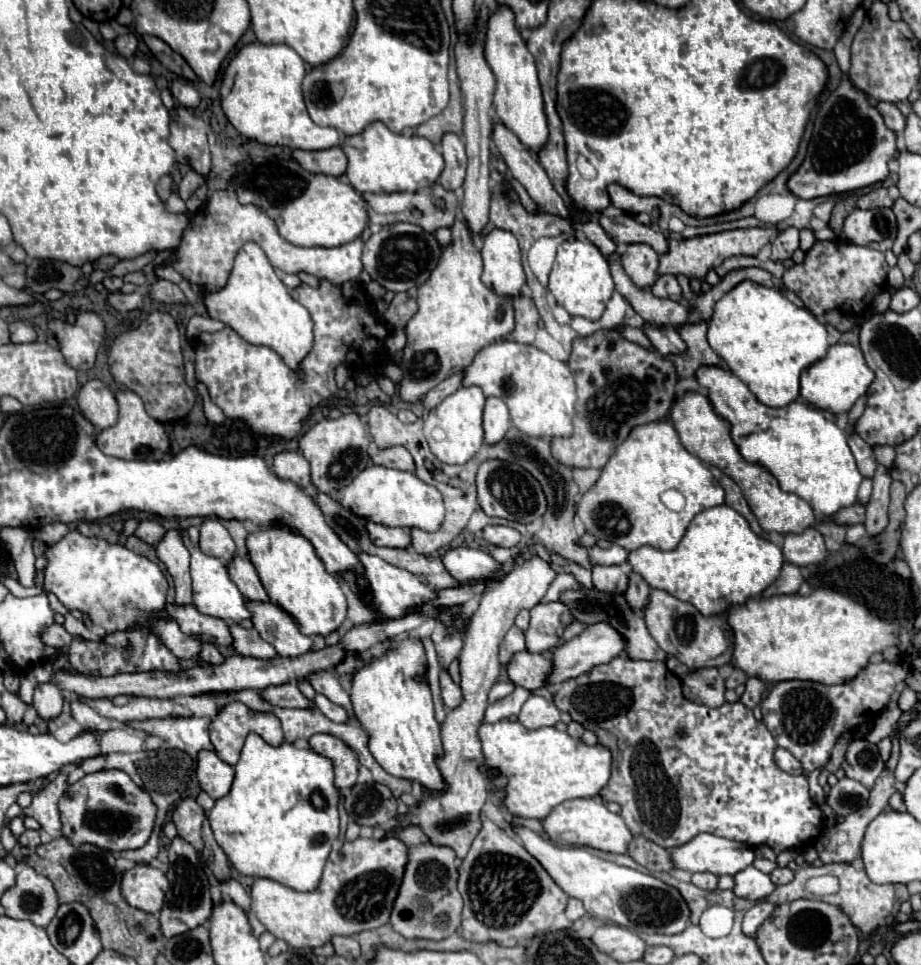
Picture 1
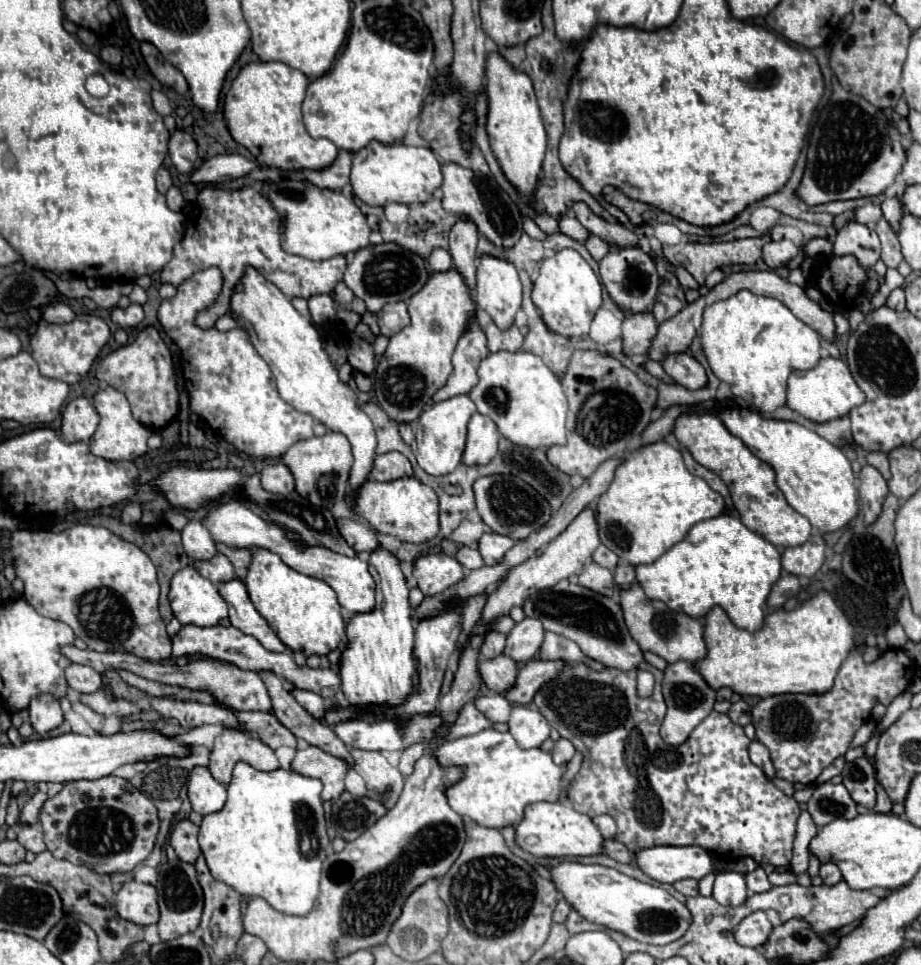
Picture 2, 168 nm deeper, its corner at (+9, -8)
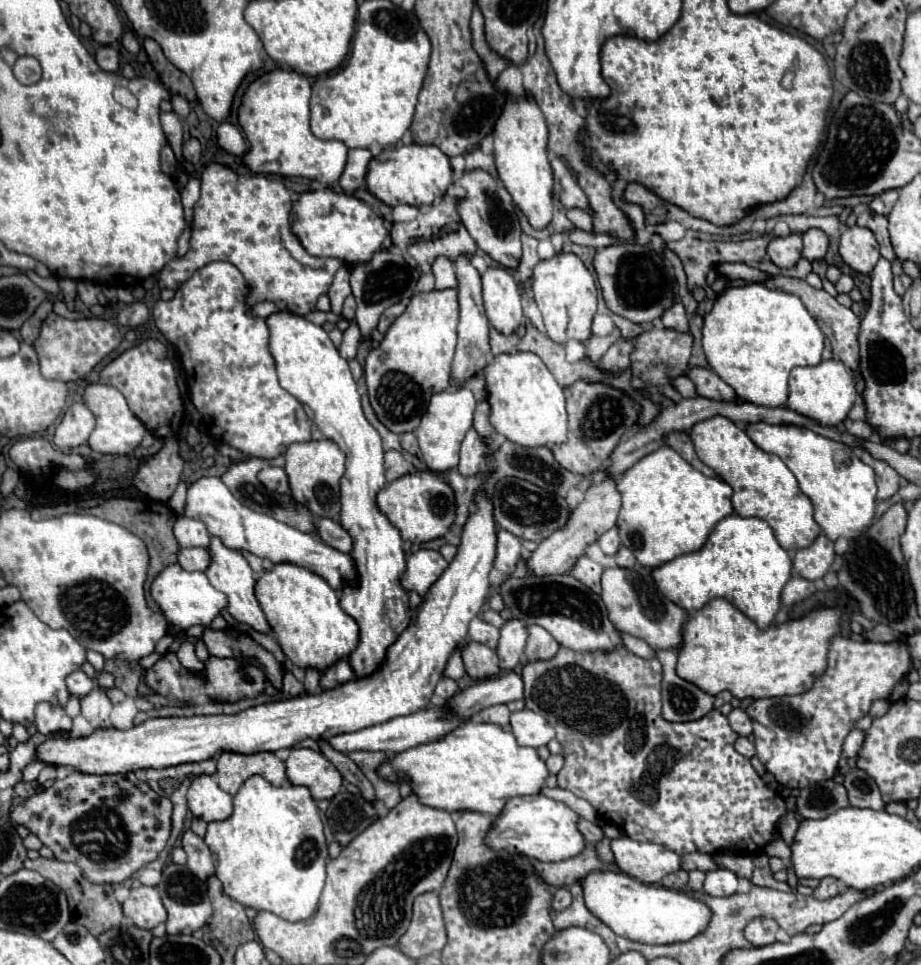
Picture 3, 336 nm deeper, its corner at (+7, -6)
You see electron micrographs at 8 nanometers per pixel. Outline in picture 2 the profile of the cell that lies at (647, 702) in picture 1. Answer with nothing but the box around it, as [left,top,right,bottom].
[533,662,799,866]

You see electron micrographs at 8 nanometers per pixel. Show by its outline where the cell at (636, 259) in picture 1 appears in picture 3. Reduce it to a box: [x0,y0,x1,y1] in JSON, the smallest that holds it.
[595,244,673,324]

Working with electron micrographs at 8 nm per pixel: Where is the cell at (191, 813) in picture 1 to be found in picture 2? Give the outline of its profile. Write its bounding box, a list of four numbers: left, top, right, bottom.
[171,820,201,864]

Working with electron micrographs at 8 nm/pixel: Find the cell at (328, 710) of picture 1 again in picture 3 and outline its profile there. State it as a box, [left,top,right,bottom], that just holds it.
[283,672,305,696]

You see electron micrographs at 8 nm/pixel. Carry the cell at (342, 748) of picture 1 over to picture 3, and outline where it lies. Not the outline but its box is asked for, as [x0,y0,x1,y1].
[285,748,343,800]

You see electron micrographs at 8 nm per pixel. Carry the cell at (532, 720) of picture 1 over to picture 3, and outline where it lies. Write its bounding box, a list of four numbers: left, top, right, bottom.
[511,710,555,748]

